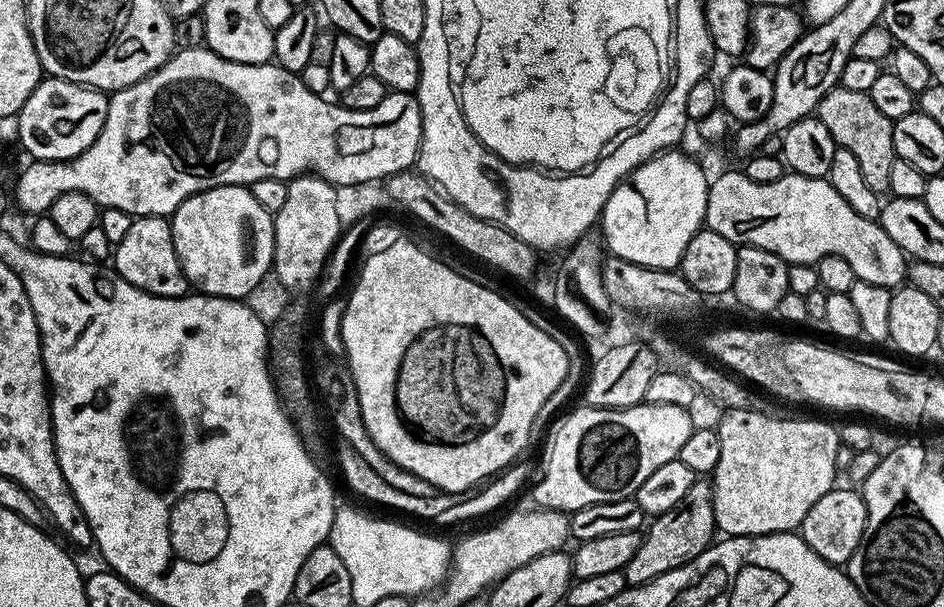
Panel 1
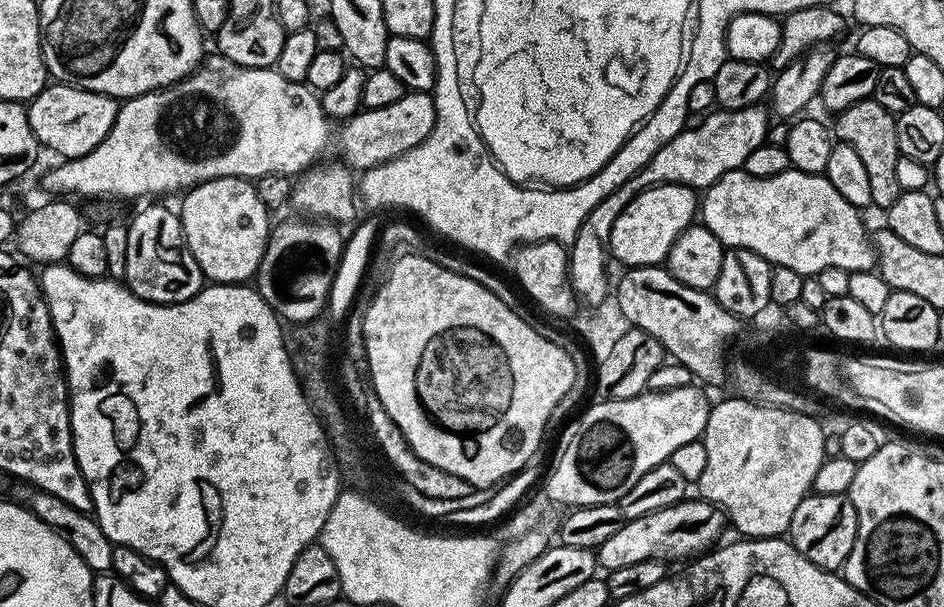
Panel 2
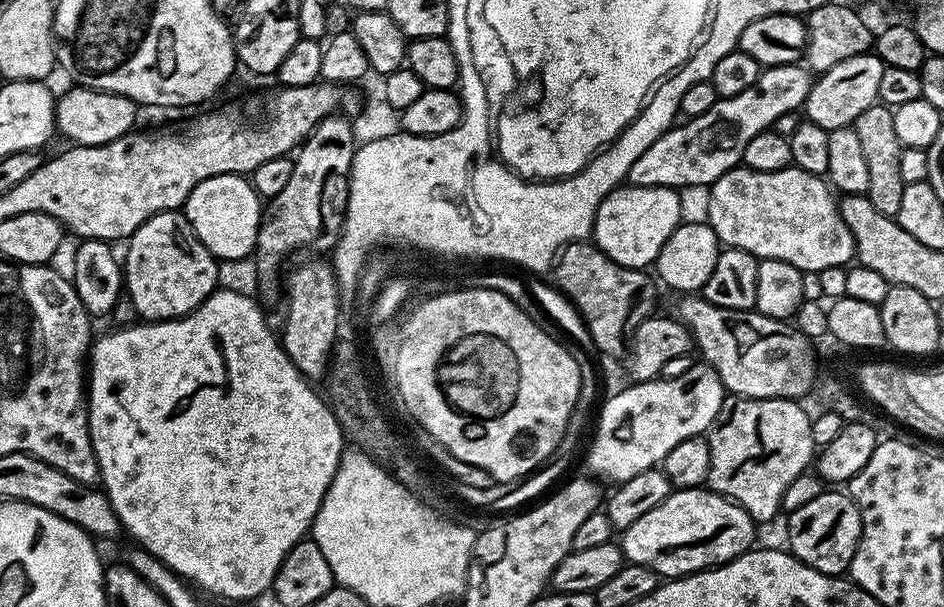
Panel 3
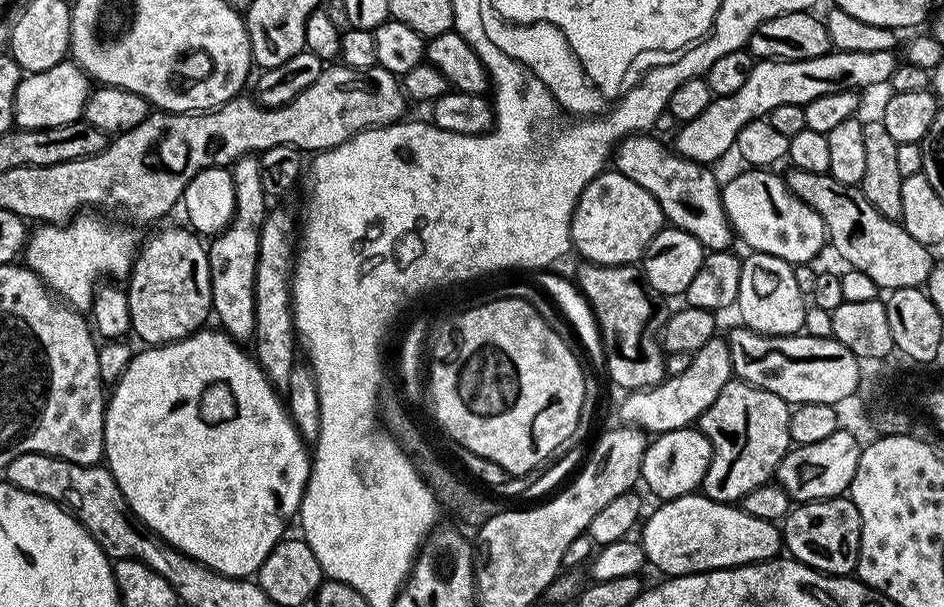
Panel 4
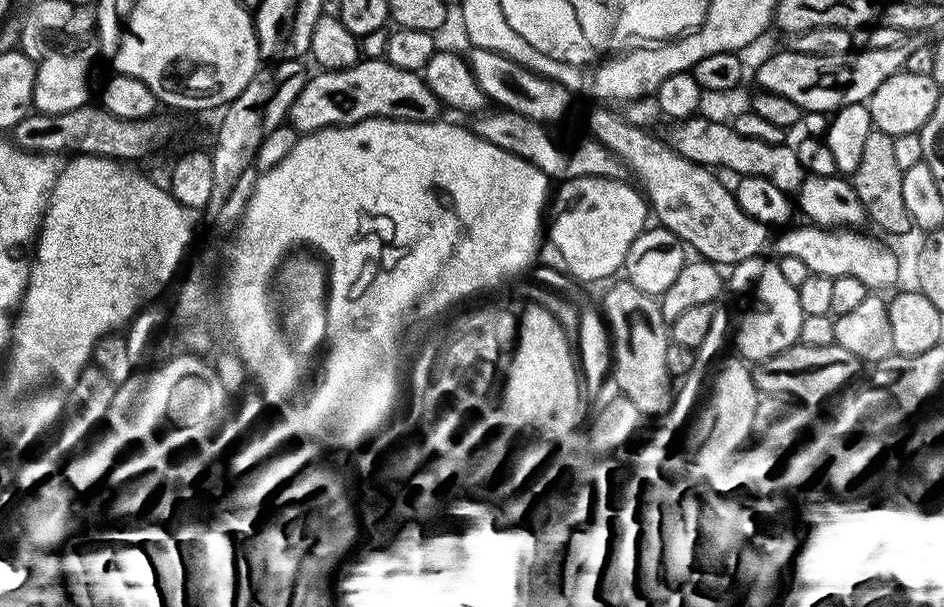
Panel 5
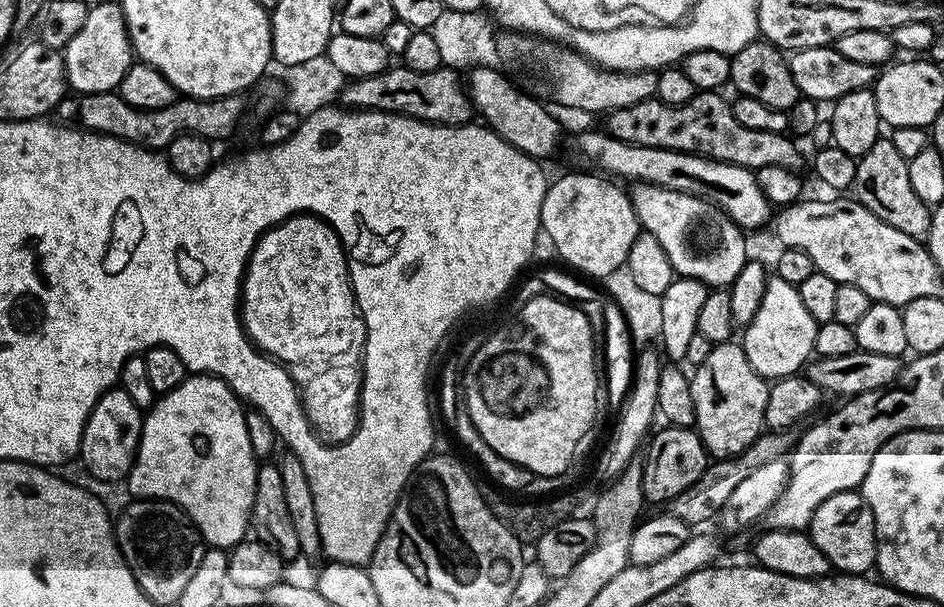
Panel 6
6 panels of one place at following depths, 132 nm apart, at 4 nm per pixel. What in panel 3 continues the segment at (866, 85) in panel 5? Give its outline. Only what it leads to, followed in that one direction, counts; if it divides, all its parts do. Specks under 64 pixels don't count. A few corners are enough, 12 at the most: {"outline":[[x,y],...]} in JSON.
{"outline":[[765,67],[742,94],[663,132],[633,188],[711,186],[750,138],[803,109],[813,73]]}

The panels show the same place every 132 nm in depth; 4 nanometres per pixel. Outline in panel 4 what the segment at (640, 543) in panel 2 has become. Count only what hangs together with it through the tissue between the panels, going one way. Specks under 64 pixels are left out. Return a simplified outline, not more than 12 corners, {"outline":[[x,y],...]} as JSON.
{"outline":[[703,494],[643,521],[667,575],[739,568],[782,548],[773,521]]}

